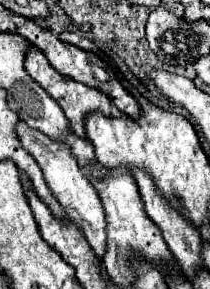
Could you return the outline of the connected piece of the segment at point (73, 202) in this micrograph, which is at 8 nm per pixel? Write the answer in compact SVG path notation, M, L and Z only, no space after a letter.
M22 120L16 124L16 136L18 136L22 148L26 148L26 152L42 168L44 180L46 180L52 196L58 200L58 204L62 204L66 216L82 228L82 232L86 234L86 240L92 246L92 250L102 258L104 252L106 252L106 218L104 218L104 212L102 212L102 204L100 204L98 194L94 192L92 184L88 184L88 180L82 176L82 172L78 168L78 162L74 160L68 146L62 144L62 142L50 140L50 136L46 136L44 132L40 132L36 128L30 128Z

